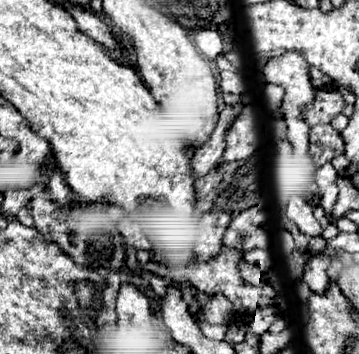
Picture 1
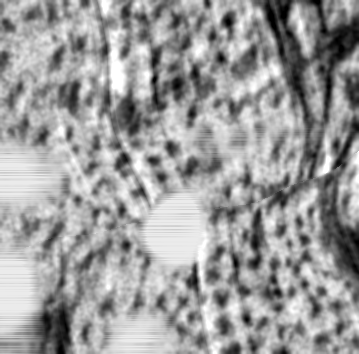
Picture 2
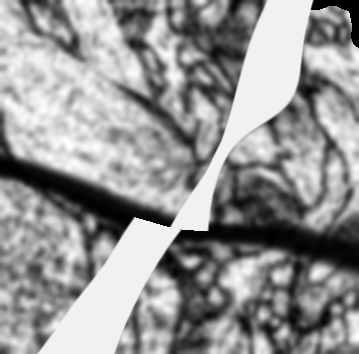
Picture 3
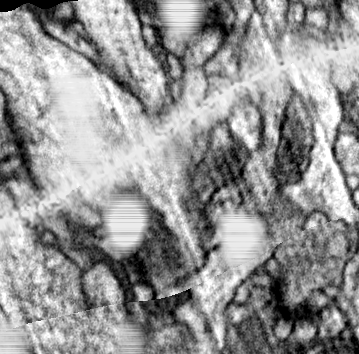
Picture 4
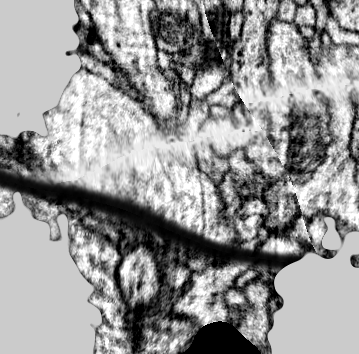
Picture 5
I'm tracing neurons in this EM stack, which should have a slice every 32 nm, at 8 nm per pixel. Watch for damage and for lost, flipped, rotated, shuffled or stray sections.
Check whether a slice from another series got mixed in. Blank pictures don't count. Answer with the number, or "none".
2

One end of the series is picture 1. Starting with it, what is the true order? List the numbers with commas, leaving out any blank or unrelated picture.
1, 3, 4, 5

